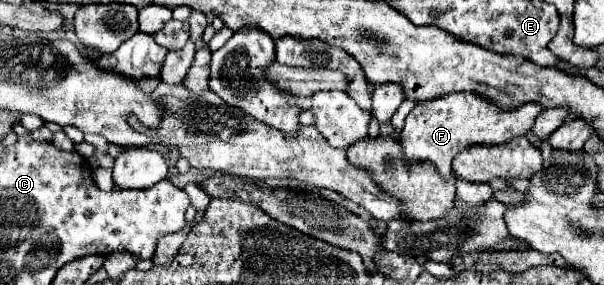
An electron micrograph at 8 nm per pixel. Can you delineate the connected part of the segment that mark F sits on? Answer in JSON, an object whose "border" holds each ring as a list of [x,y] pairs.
{"border":[[[448,93],[420,101],[406,117],[406,125],[400,133],[400,143],[408,161],[432,161],[436,169],[448,177],[452,173],[452,159],[468,145],[502,145],[516,135],[524,135],[532,129],[540,115],[540,103],[524,103],[514,111],[502,111],[496,103],[478,93]]]}

